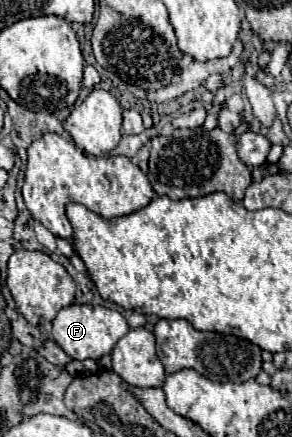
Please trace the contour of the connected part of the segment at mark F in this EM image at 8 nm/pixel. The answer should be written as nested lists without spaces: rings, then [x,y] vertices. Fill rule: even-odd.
[[[70,305],[64,307],[56,319],[52,321],[54,329],[54,341],[66,351],[66,355],[70,355],[72,359],[94,359],[98,361],[104,355],[110,355],[116,341],[126,335],[130,331],[128,321],[124,319],[122,313],[118,313],[116,309],[106,309],[106,307],[92,307],[92,305]]]

